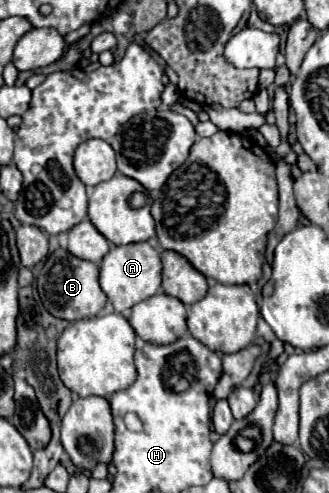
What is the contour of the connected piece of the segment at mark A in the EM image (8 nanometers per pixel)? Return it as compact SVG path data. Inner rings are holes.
M148 243L112 245L100 265L100 287L118 313L152 297L160 289L160 281L162 281L160 255Z

